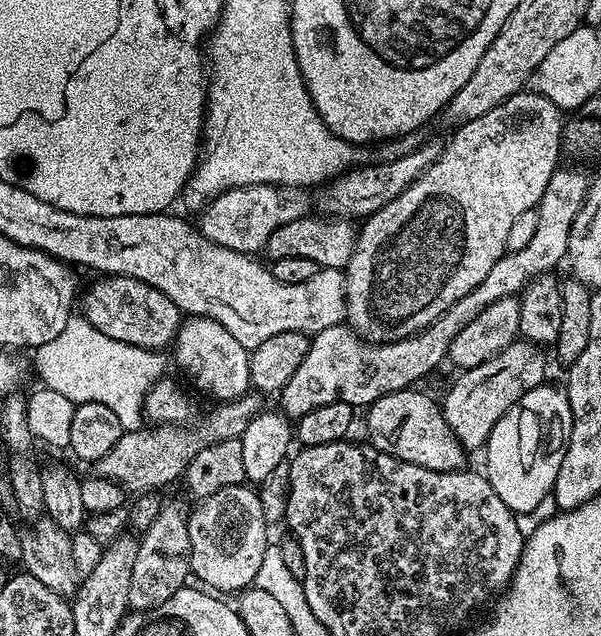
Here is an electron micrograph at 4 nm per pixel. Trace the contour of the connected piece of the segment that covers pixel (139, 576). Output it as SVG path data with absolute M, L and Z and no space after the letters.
M168 500L161 507L157 519L138 538L137 560L133 563L133 579L129 582L129 606L132 610L157 607L188 584L191 577L188 516L188 506Z

